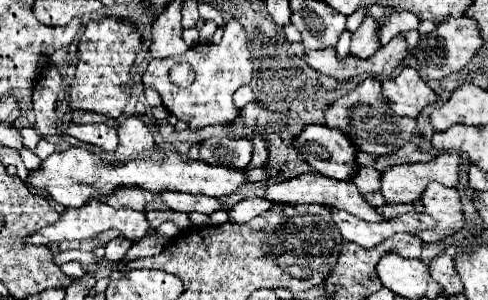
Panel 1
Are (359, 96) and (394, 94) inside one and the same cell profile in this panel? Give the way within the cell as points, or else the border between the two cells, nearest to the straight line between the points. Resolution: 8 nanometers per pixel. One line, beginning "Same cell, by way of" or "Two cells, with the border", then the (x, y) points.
Two cells, with the border (381, 83), (382, 97), (386, 99), (386, 101), (390, 104), (392, 111), (394, 111), (394, 113), (396, 113), (396, 115), (399, 116), (416, 118)

